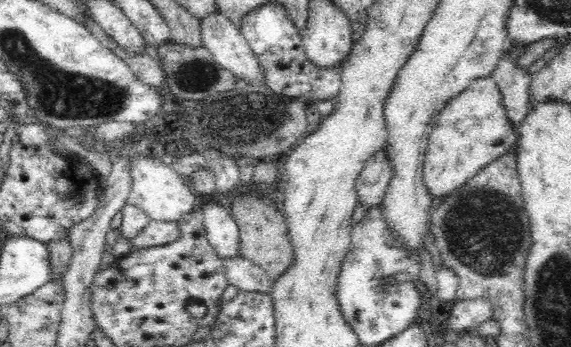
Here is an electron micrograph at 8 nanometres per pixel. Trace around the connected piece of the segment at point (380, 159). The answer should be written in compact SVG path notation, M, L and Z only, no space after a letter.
M384 147L380 148L365 163L357 179L359 205L366 206L368 211L380 205L394 173L392 162L386 156L386 150Z

